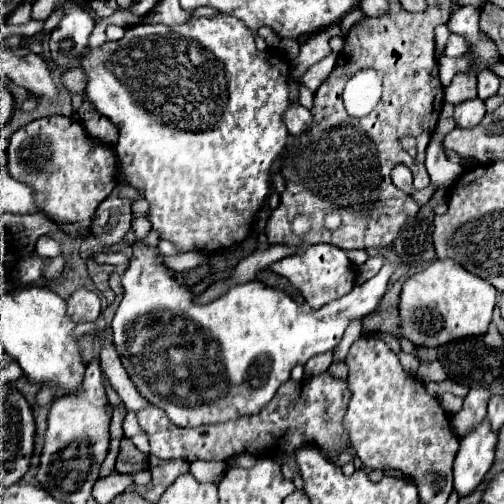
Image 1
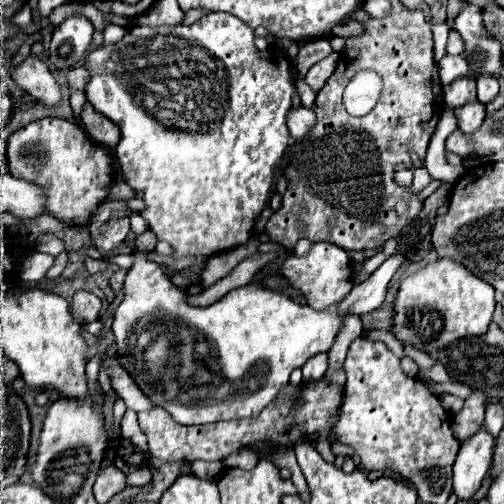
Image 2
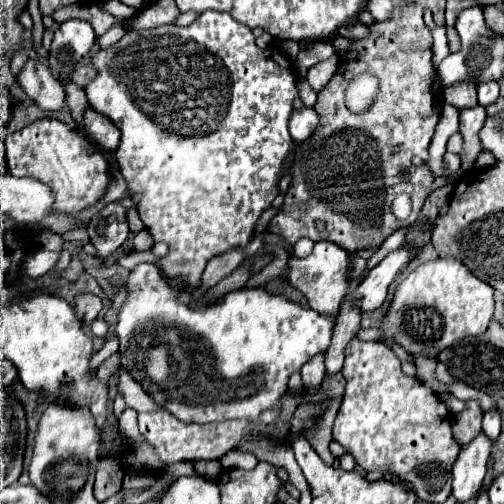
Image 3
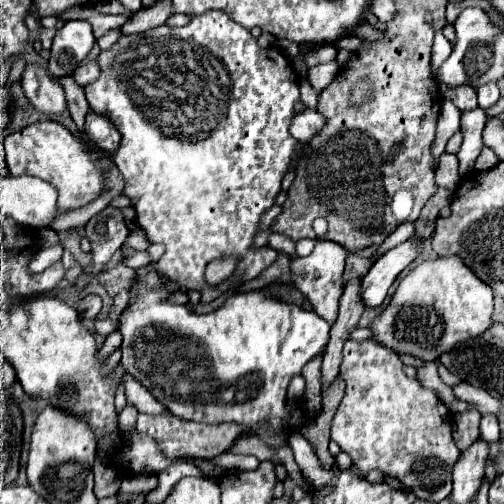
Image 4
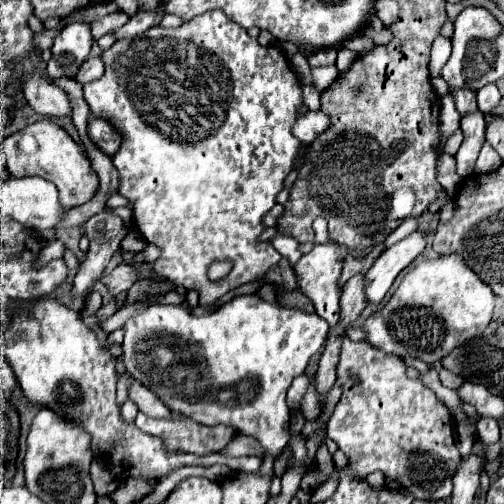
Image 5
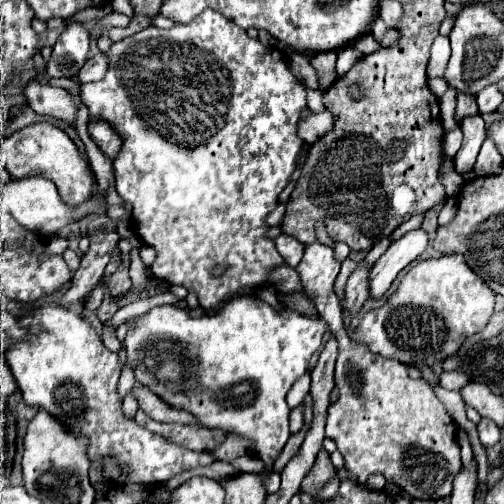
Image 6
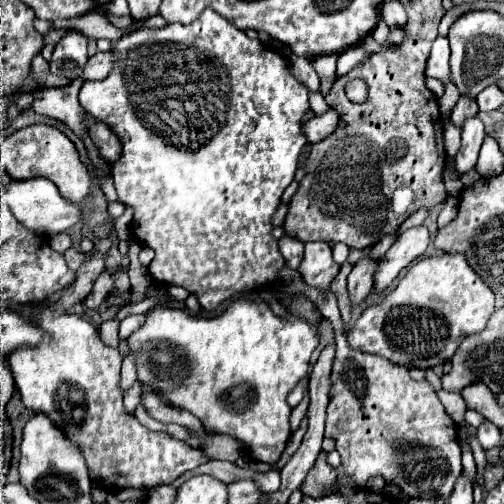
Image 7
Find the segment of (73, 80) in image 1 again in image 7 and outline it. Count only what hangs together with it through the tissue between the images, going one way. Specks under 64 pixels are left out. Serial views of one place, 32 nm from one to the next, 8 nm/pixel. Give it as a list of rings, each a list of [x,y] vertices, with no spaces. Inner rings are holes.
[[[96,52],[88,60],[82,72],[82,78],[84,80],[104,80],[108,72],[112,70],[112,64],[114,64],[114,52]]]

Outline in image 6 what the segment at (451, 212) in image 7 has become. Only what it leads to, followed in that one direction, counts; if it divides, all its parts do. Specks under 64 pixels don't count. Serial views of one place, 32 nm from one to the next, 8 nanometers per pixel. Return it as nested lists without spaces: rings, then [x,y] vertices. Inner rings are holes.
[[[447,200],[443,208],[441,210],[441,213],[438,217],[438,225],[443,226],[448,224],[456,215],[457,211],[457,203],[456,200]]]

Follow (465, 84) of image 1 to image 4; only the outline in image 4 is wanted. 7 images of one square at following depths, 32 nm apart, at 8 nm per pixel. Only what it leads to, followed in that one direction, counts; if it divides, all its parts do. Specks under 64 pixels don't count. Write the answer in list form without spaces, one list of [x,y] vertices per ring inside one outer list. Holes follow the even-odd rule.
[[[456,86],[446,92],[446,98],[450,98],[460,112],[474,110],[478,106],[476,104],[476,90],[470,86]]]

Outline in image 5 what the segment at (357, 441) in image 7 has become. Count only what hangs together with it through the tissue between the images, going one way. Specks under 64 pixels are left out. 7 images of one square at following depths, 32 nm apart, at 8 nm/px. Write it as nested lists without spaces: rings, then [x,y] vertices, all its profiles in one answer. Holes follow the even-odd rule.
[[[314,244],[314,248],[300,258],[300,262],[294,266],[294,272],[298,274],[298,286],[300,290],[314,302],[316,314],[324,318],[330,328],[336,328],[340,324],[340,292],[338,292],[338,276],[342,270],[342,258],[338,254],[336,244]],[[342,334],[340,340],[338,382],[342,384],[342,398],[326,424],[326,436],[348,456],[348,470],[360,480],[366,480],[368,474],[380,470],[388,480],[396,480],[414,498],[434,502],[448,498],[452,492],[452,476],[460,466],[460,452],[454,442],[454,420],[448,408],[422,380],[406,376],[406,366],[400,358],[386,356],[368,342],[352,342],[346,334]]]

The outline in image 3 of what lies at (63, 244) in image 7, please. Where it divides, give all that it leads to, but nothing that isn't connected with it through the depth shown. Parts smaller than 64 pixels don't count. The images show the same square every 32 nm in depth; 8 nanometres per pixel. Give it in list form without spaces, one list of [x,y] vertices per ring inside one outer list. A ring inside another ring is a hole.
[[[38,250],[26,260],[24,272],[30,278],[38,278],[44,272],[48,272],[52,268],[52,264],[58,262],[58,258],[60,258],[60,250]]]

